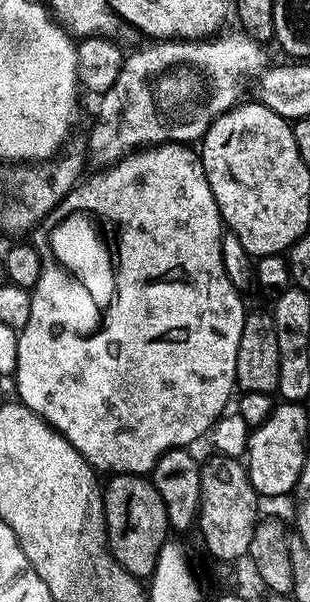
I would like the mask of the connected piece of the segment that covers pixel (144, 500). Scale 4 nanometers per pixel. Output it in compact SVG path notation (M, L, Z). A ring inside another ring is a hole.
M114 474L109 477L110 481L105 481L102 489L102 505L104 506L104 518L106 519L106 541L110 543L110 552L128 570L128 574L139 578L150 578L156 570L156 562L160 556L161 547L168 540L171 531L168 522L168 514L164 510L164 498L156 490L153 479L146 476L123 476Z

